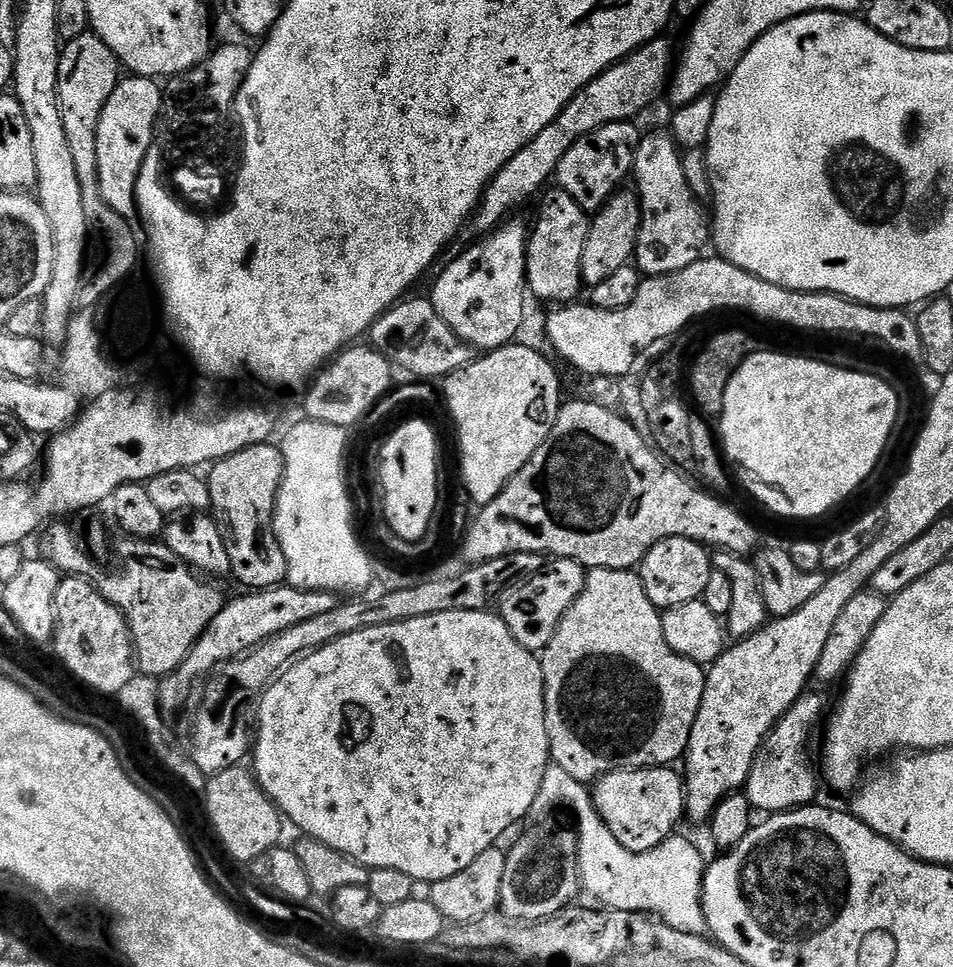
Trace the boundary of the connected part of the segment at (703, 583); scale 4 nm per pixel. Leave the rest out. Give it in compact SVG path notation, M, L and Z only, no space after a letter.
M677 536L658 542L644 555L638 566L638 575L646 590L646 598L650 598L653 606L661 610L701 599L713 571L712 557L705 545Z

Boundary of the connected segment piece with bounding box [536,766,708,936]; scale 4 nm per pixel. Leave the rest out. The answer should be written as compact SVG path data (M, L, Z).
M550 766L540 787L536 808L548 812L559 804L569 808L580 823L580 882L583 891L596 899L593 901L607 909L651 914L674 930L682 930L686 934L704 936L708 932L702 903L706 859L686 837L673 834L649 852L626 850L626 846L622 846L618 838L610 834L610 826L606 826L606 822L602 822L596 813L591 791L581 781L570 778L566 770Z

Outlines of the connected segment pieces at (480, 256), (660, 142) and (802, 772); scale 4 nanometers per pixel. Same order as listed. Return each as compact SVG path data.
M517 218L492 229L473 248L468 248L440 277L430 299L436 312L458 339L476 350L495 350L513 343L524 324L526 258L529 229Z
M667 131L641 135L634 169L634 191L640 197L640 229L634 264L645 277L686 270L686 266L702 259L704 247L710 244L710 220L707 215L704 217L701 201L686 183L683 161L681 149Z
M805 694L790 706L790 710L772 728L770 735L764 739L760 753L756 755L754 766L750 770L750 778L746 785L746 795L753 809L760 814L775 814L777 812L791 812L794 808L803 808L811 805L816 796L816 791L822 788L822 780L818 775L818 768L812 765L812 735L817 735L818 729L825 723L826 708L820 696Z

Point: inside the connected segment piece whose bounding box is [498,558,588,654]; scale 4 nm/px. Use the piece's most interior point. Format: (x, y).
(533, 614)

